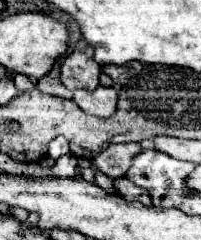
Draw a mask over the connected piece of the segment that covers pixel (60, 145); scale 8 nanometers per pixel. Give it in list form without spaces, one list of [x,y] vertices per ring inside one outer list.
[[[58,136],[58,138],[54,138],[54,140],[50,142],[50,152],[48,152],[50,158],[56,160],[56,158],[68,154],[68,152],[70,152],[70,150],[68,150],[68,142],[66,142],[64,136]]]

